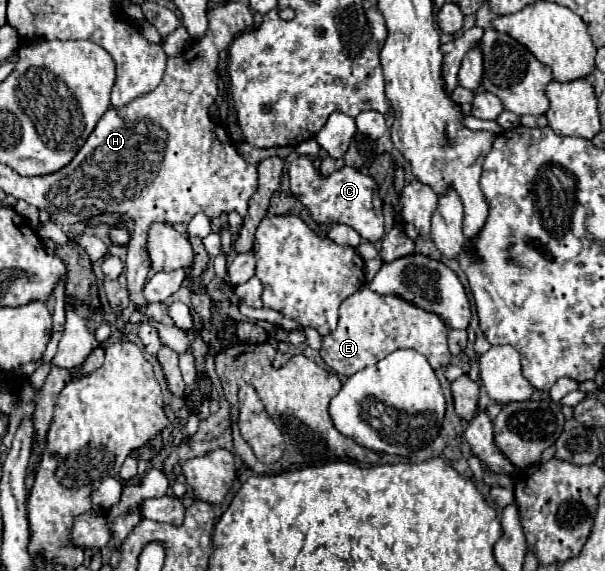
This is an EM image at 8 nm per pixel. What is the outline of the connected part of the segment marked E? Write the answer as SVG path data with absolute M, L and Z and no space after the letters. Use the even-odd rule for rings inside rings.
M363 285L341 303L339 325L333 333L323 337L321 357L337 375L343 377L351 377L357 371L379 363L395 349L415 349L425 355L433 369L439 369L451 363L447 333L449 327L441 321L441 317L437 317L437 313L417 309L417 305L401 301L401 297L379 295Z

